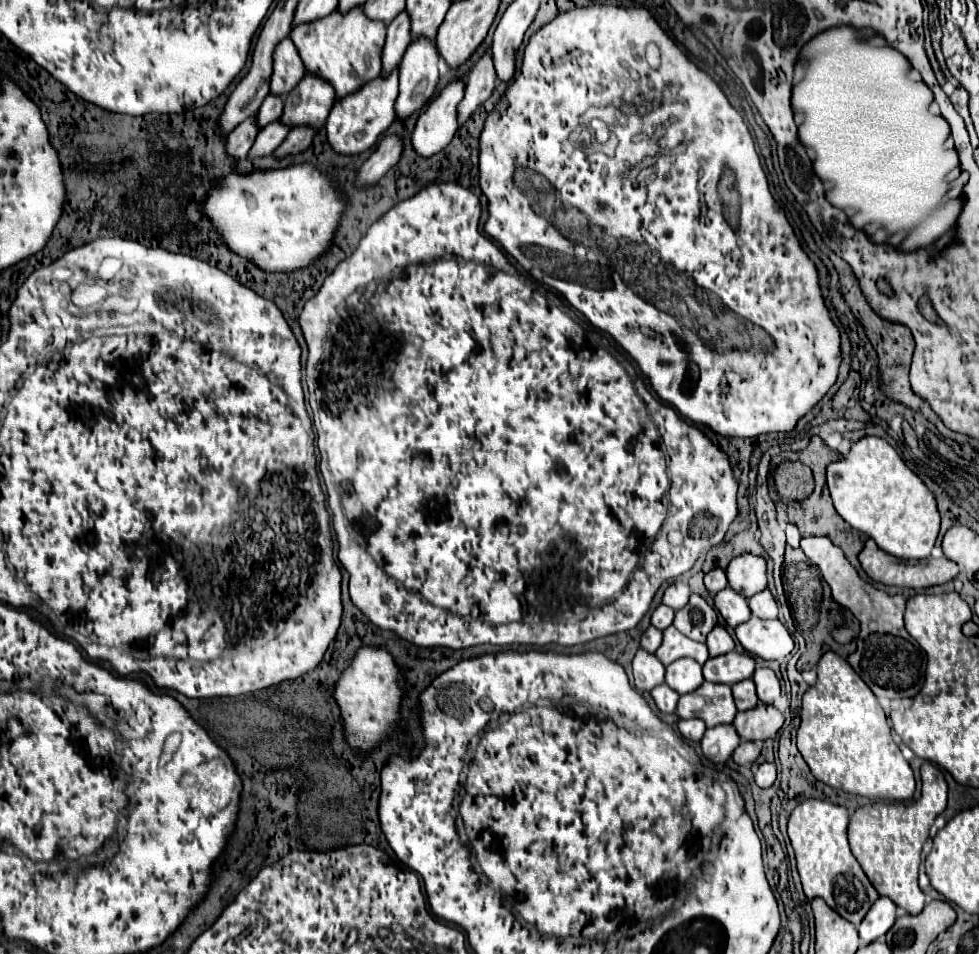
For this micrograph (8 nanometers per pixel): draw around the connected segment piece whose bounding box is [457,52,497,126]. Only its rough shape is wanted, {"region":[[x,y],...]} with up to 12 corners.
{"region":[[491,52],[473,66],[457,106],[463,126],[491,96],[495,72]]}

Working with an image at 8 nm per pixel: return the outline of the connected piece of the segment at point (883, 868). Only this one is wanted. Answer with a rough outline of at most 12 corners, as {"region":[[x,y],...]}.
{"region":[[925,762],[917,802],[853,812],[851,852],[879,896],[917,914],[921,848],[947,806]]}

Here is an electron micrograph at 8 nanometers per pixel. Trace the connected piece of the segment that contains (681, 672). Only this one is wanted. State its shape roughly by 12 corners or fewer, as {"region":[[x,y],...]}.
{"region":[[691,658],[667,666],[665,682],[677,694],[703,684],[701,666]]}

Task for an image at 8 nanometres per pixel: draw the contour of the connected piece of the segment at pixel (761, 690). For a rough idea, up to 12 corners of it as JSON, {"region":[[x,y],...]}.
{"region":[[757,668],[753,682],[757,696],[773,704],[779,696],[779,680],[771,668]]}

